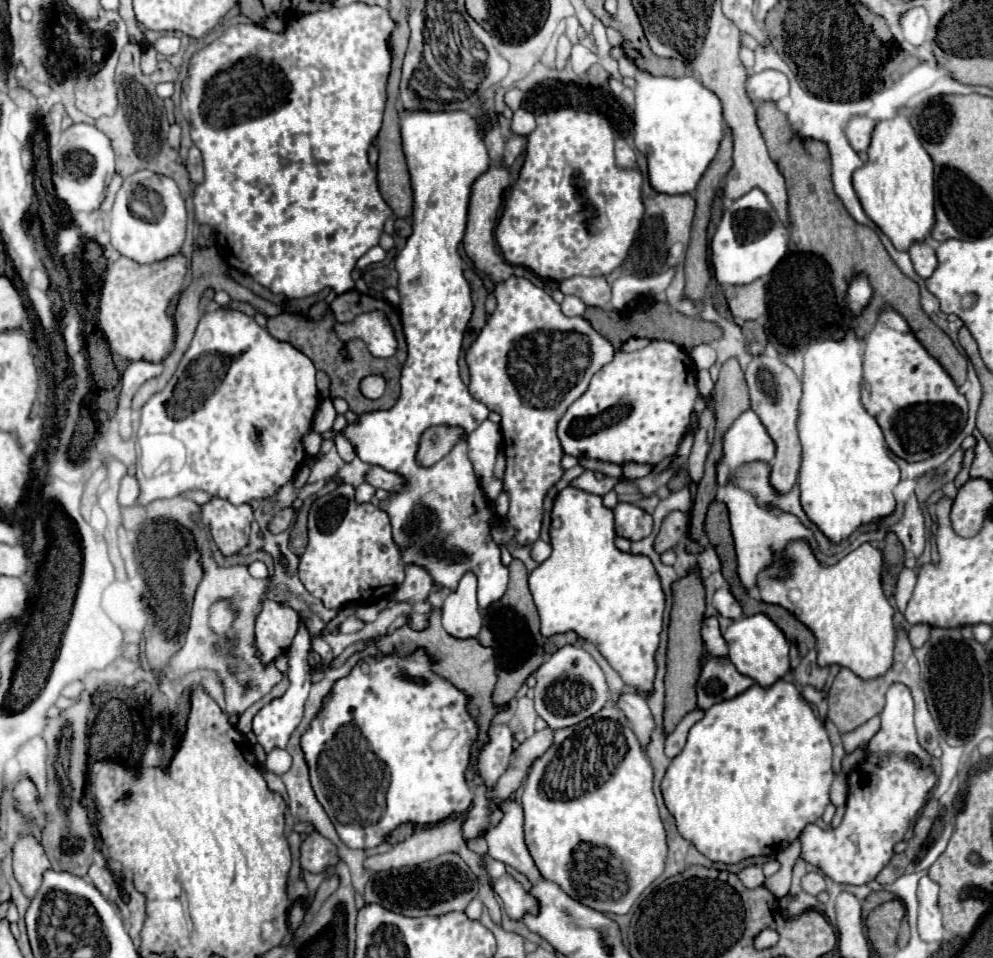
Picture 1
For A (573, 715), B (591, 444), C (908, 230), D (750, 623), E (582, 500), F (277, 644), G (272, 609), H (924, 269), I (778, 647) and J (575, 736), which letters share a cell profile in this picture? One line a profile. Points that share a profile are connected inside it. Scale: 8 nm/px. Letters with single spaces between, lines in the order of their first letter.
A
B
C
D I
E
F G
H
J

